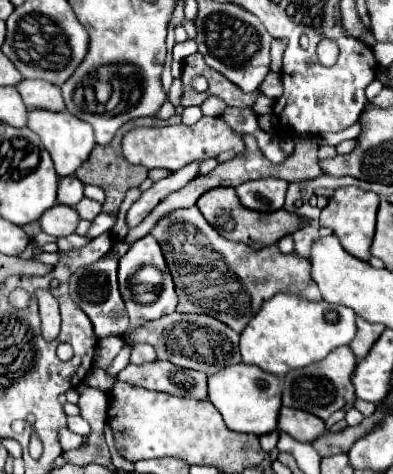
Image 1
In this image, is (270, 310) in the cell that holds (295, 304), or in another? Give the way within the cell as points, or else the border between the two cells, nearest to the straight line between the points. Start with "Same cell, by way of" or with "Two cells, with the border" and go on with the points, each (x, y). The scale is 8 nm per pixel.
Same cell, by way of (283, 306)

